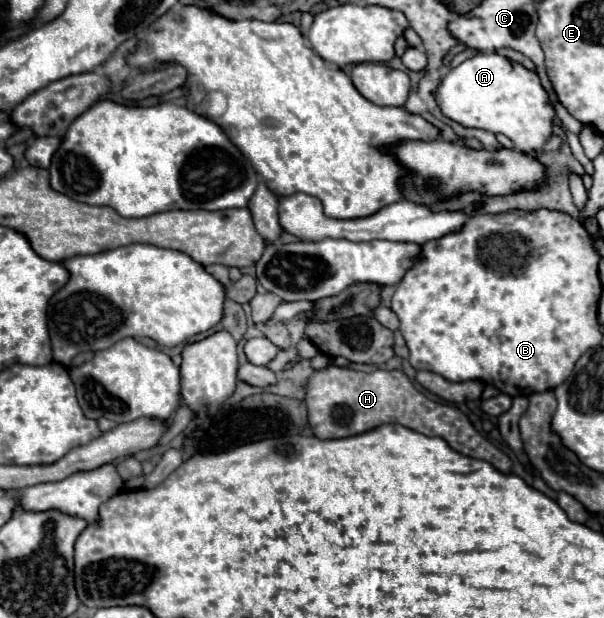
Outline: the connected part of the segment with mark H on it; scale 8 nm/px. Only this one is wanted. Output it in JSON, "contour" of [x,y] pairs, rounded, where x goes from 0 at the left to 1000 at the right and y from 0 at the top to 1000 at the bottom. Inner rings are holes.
{"contour":[[[543,591],[540,597],[523,600],[510,617],[510,684],[526,710],[566,710],[623,694],[636,684],[659,684],[699,704],[732,707],[752,730],[772,739],[808,746],[828,765],[848,765],[844,739],[801,710],[762,662],[709,646],[662,597],[623,597],[616,604],[603,604]]]}

